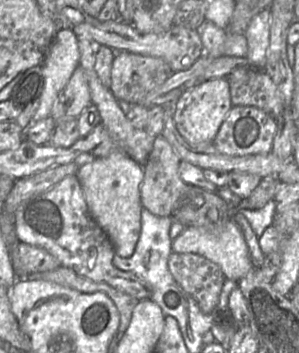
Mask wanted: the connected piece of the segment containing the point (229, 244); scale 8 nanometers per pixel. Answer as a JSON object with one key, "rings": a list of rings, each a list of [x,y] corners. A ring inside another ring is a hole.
{"rings":[[[233,218],[210,230],[185,227],[171,245],[174,253],[192,253],[207,258],[221,268],[226,279],[235,283],[238,283],[254,267],[243,233]]]}

